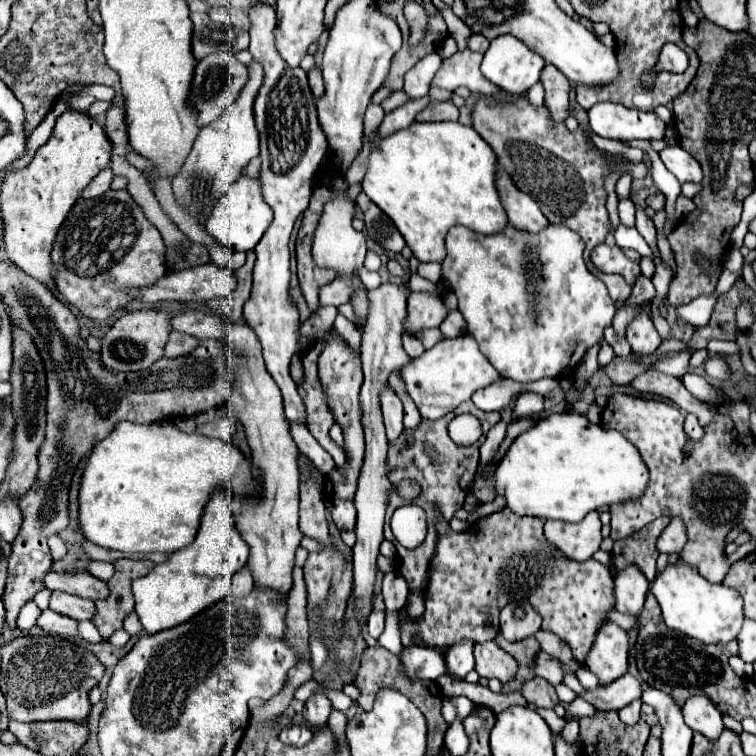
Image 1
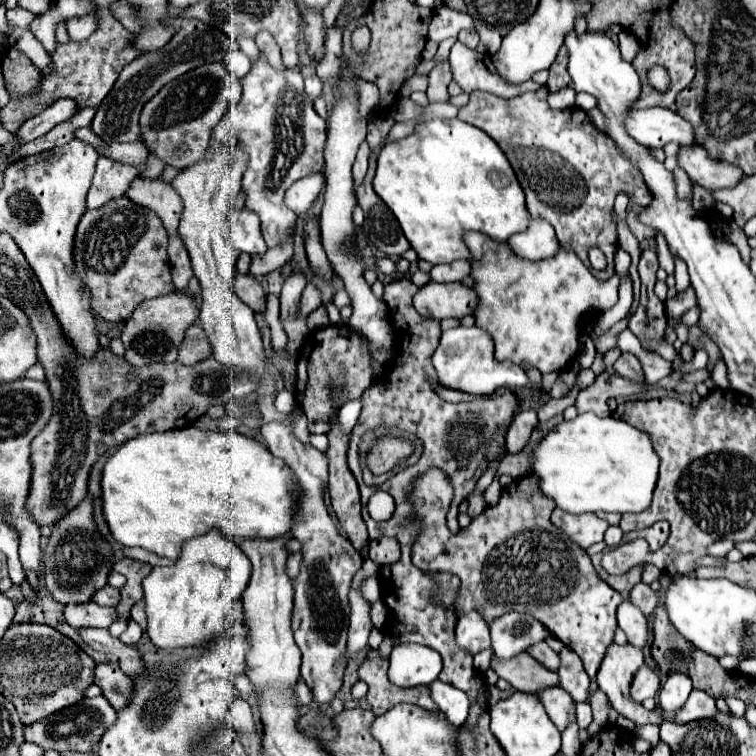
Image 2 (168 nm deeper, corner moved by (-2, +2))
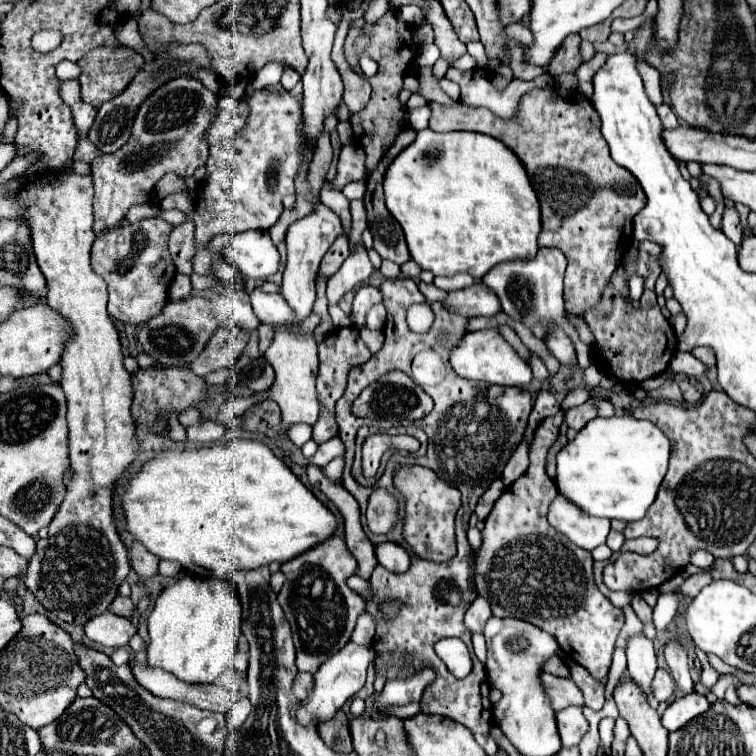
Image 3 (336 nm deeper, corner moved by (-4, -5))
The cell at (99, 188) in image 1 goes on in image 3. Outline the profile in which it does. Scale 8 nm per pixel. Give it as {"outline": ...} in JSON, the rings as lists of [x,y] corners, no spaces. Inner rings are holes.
{"outline":[[[185,76],[169,80],[167,84],[157,88],[157,92],[147,96],[147,100],[141,104],[141,110],[137,110],[131,138],[125,142],[125,146],[121,146],[113,154],[101,154],[91,162],[91,176],[93,176],[93,186],[95,186],[93,232],[101,232],[101,230],[117,226],[131,206],[149,202],[151,190],[167,172],[175,172],[179,176],[193,176],[193,172],[199,166],[205,166],[207,156],[209,156],[205,130],[209,128],[213,116],[217,114],[217,102],[219,102],[217,94],[207,90],[199,80],[185,78]]]}

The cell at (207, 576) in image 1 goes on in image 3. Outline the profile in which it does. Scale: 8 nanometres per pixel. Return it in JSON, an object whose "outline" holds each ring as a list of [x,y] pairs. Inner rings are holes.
{"outline":[[[183,576],[163,588],[149,616],[147,666],[163,668],[187,684],[215,684],[231,666],[241,624],[241,604],[225,580]]]}

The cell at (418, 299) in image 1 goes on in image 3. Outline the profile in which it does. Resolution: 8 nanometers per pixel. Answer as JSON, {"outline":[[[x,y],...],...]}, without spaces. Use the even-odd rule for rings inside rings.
{"outline":[[[481,282],[449,292],[445,304],[449,306],[451,312],[461,314],[465,318],[475,318],[475,316],[491,318],[501,310],[501,302],[497,300],[497,294]]]}

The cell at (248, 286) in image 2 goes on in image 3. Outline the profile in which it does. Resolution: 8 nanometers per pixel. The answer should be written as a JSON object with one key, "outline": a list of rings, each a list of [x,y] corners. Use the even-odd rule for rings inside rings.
{"outline":[[[253,288],[249,296],[253,310],[261,322],[277,324],[277,326],[293,322],[293,308],[285,304],[285,298],[281,294],[265,294],[259,288]]]}

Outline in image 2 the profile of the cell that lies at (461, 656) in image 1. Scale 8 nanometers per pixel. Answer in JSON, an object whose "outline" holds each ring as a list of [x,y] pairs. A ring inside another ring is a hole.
{"outline":[[[471,611],[459,617],[457,629],[455,629],[455,641],[469,655],[477,655],[483,649],[491,647],[489,629],[477,611]]]}

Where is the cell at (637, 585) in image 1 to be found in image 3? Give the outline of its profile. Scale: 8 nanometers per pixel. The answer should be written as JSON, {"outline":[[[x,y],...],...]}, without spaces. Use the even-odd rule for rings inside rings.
{"outline":[[[633,636],[627,646],[627,662],[629,662],[631,678],[641,688],[643,696],[647,698],[647,704],[651,708],[657,708],[659,702],[651,692],[651,682],[653,682],[653,676],[657,670],[653,642],[647,640],[645,636]]]}

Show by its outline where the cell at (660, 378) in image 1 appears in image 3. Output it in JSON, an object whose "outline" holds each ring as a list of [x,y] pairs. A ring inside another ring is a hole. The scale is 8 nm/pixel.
{"outline":[[[585,402],[585,404],[581,404],[581,406],[577,406],[577,408],[571,408],[571,410],[567,410],[565,412],[565,424],[569,426],[569,428],[573,428],[573,430],[581,430],[589,420],[593,420],[597,416],[597,410],[595,410],[595,406],[593,404],[589,404],[589,402]]]}

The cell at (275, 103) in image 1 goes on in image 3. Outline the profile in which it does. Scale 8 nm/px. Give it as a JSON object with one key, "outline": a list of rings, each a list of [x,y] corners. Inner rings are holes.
{"outline":[[[255,90],[253,94],[247,94],[249,102],[249,118],[245,128],[237,134],[235,140],[217,144],[209,148],[209,160],[207,160],[207,184],[201,192],[201,200],[205,204],[197,204],[193,212],[195,220],[195,248],[207,246],[207,242],[217,234],[237,234],[245,230],[269,230],[279,214],[283,212],[283,196],[293,194],[293,180],[301,166],[301,146],[303,138],[299,136],[301,128],[301,104],[291,96],[291,92],[285,92],[283,96],[273,96],[267,90]]]}

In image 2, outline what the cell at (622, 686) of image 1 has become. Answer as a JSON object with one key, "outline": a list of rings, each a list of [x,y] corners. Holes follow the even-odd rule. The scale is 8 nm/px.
{"outline":[[[643,665],[633,681],[631,681],[631,697],[635,701],[645,701],[647,697],[655,697],[655,693],[659,691],[661,687],[661,679],[659,679],[659,673],[655,669],[649,669],[647,665]]]}

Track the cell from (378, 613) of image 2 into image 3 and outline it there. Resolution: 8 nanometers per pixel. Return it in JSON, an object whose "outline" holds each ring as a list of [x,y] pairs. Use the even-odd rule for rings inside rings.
{"outline":[[[361,614],[359,620],[357,620],[357,626],[355,626],[353,634],[351,634],[351,642],[355,642],[355,644],[371,644],[373,634],[375,634],[375,624],[373,624],[371,616]]]}

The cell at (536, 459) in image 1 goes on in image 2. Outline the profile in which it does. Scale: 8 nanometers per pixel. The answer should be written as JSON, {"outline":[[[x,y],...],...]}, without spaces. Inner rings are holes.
{"outline":[[[581,413],[573,421],[561,421],[555,425],[539,445],[531,451],[529,475],[537,477],[539,491],[551,497],[559,509],[567,513],[597,513],[597,511],[615,511],[615,513],[641,513],[649,507],[651,495],[657,483],[659,457],[651,447],[649,435],[633,429],[625,421],[613,417],[597,417],[595,413]]]}

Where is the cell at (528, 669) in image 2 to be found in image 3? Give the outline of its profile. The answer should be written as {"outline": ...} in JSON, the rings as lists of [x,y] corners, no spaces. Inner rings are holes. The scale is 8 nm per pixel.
{"outline":[[[543,672],[541,682],[545,686],[547,696],[551,698],[551,704],[553,704],[555,712],[559,712],[567,706],[579,706],[579,708],[585,706],[583,692],[577,688],[577,684],[571,678],[559,678],[559,676]]]}

